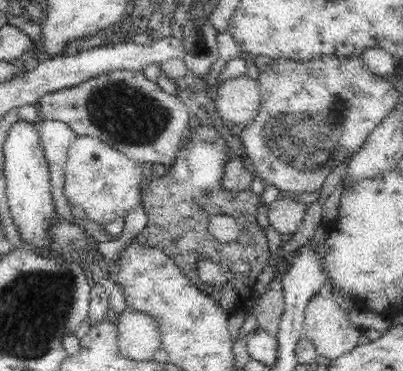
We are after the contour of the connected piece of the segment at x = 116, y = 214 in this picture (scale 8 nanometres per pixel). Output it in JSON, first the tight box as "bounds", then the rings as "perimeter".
{"bounds":[62,137,144,225],"perimeter":[[[93,137],[76,138],[69,147],[62,192],[70,208],[79,207],[88,219],[105,225],[121,221],[142,203],[144,175],[140,163]]]}

